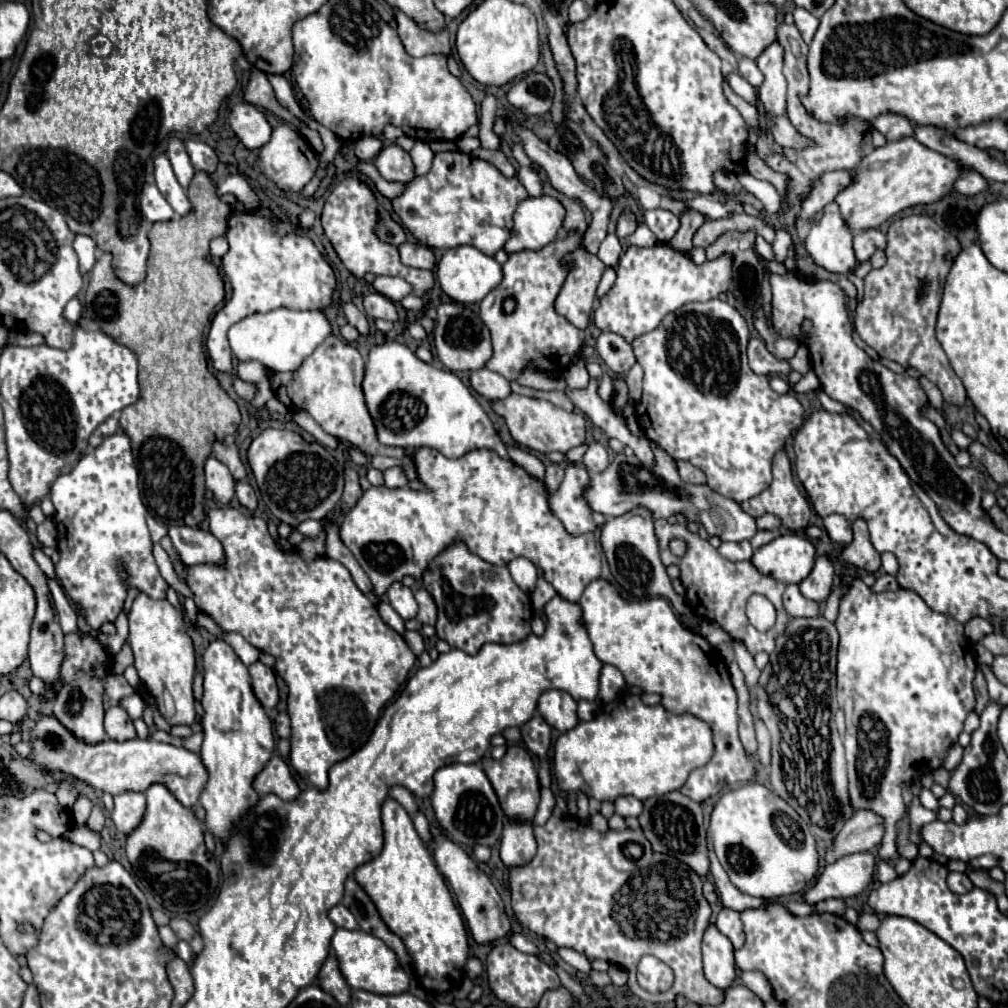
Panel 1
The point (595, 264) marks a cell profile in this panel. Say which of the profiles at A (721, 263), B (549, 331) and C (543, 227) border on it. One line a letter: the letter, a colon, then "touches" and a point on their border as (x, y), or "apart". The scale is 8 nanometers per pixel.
A: touches (591, 312)
B: touches (560, 289)
C: apart

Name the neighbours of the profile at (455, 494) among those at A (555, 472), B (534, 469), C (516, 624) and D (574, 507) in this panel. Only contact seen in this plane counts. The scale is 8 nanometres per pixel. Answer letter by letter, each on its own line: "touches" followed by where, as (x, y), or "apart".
A: touches (545, 487)
B: touches (525, 469)
C: touches (468, 551)
D: touches (562, 522)

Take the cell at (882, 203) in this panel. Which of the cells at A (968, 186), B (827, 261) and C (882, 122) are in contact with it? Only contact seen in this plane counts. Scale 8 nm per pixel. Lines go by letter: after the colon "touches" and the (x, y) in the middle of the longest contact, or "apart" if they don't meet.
A: touches (955, 181)
B: touches (842, 218)
C: touches (900, 139)

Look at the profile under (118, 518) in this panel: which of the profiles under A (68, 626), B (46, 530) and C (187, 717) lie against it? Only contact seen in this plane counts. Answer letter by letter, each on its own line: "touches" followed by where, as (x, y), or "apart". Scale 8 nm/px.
A: touches (65, 593)
B: touches (56, 530)
C: touches (151, 597)

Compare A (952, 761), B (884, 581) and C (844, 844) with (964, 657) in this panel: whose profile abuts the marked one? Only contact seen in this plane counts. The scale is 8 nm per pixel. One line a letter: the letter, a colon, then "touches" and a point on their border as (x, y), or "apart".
A: touches (946, 753)
B: touches (884, 590)
C: touches (883, 822)

